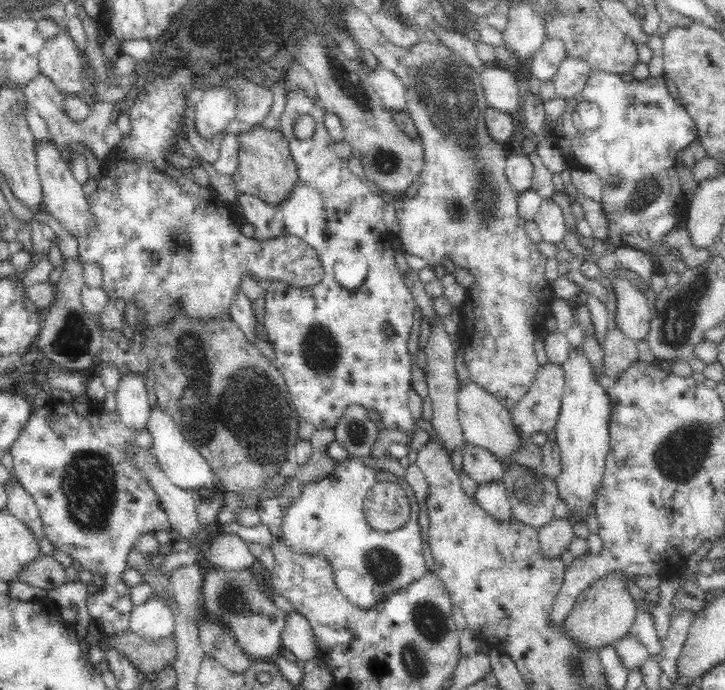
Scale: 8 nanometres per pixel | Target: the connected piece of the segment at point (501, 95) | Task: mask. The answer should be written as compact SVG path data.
M487 65L481 74L481 85L485 94L486 106L492 107L513 118L519 117L518 85L515 73L500 65Z

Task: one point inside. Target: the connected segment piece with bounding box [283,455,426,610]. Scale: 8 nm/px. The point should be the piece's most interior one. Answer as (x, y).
(369, 565)

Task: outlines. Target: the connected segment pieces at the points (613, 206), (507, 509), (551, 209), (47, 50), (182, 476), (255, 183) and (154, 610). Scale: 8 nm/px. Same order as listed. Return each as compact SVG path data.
M589 71L588 78L582 92L577 95L581 100L594 100L600 104L602 110L602 122L600 126L590 134L589 139L580 148L580 156L576 156L576 165L580 169L589 170L600 177L602 190L600 190L600 200L602 212L608 223L608 234L606 234L606 245L610 251L617 248L628 247L650 261L652 274L668 274L676 272L679 278L688 272L688 266L683 257L676 256L676 246L666 243L666 235L672 234L672 229L678 224L682 224L682 208L684 208L684 194L678 181L676 172L676 152L690 146L697 139L697 128L692 117L678 105L674 96L670 95L668 82L664 74L653 77L648 76L646 81L636 81L626 83L619 75L602 71Z
M502 481L479 486L478 492L476 492L476 501L478 501L478 506L494 520L504 523L516 522Z
M544 199L532 222L538 229L542 241L553 245L562 242L565 222L562 209L557 203L550 201L550 199Z
M60 27L56 36L47 39L38 51L39 71L48 77L63 94L81 92L78 72L83 63L78 58L80 50L74 44L68 27Z
M160 407L153 408L147 430L152 435L152 448L156 453L159 465L170 477L174 485L186 491L198 493L206 489L212 489L218 478L210 463L184 439L182 432L178 429L176 422L167 416Z
M259 124L244 126L236 135L237 168L232 174L232 184L238 192L249 192L266 203L276 204L292 188L297 167L289 151L289 140L279 129L264 128Z
M153 595L146 602L133 604L129 631L146 639L164 639L173 634L173 609L162 597Z

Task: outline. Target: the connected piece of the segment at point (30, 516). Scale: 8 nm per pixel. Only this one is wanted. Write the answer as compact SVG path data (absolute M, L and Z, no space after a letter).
M12 474L11 481L11 483L4 485L6 493L8 493L7 508L16 518L20 519L22 524L25 524L32 531L32 535L38 543L44 538L45 533L38 507L34 500L23 492Z

